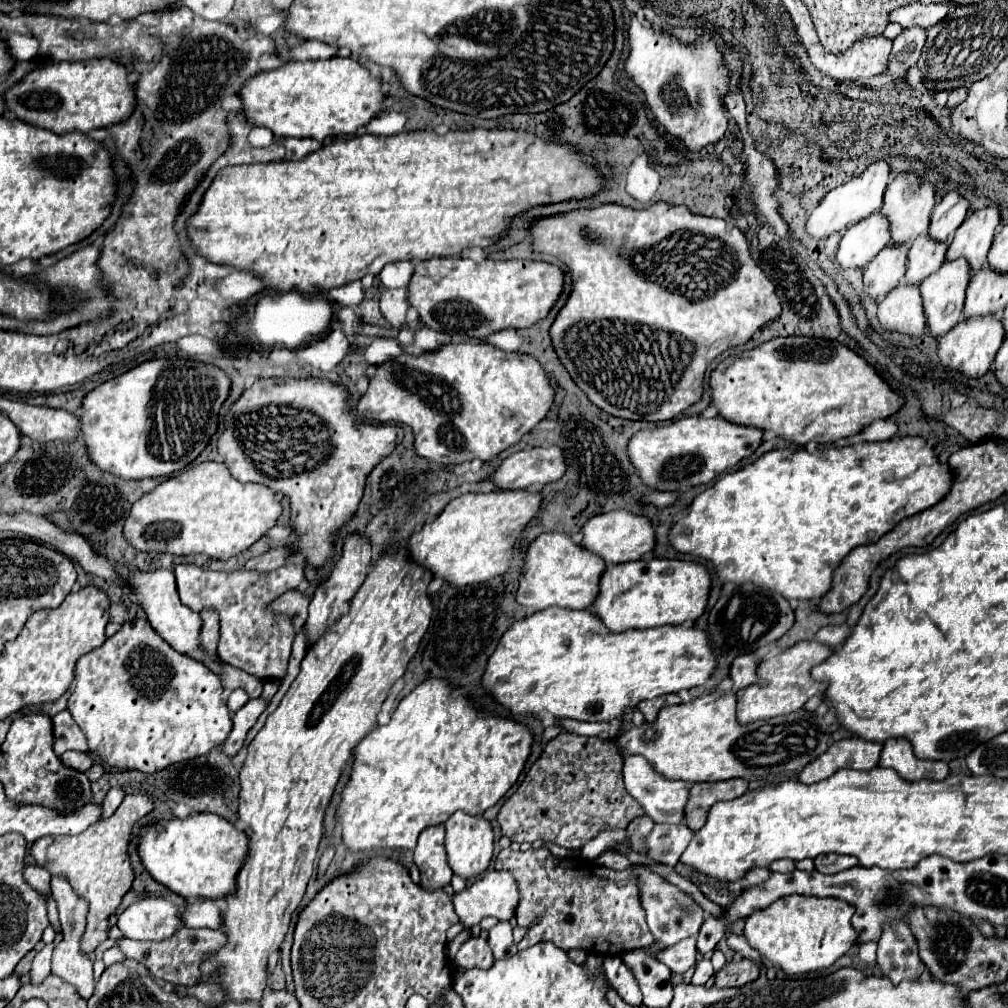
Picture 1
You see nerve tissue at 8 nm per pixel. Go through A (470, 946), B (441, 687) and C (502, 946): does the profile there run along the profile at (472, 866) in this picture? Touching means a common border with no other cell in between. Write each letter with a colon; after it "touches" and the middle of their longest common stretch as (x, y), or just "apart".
A: apart
B: touches (462, 811)
C: apart

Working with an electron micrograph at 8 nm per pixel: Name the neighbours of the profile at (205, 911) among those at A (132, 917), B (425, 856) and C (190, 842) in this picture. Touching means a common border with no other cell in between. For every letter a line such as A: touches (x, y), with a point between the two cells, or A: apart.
A: touches (182, 918)
B: apart
C: touches (207, 899)

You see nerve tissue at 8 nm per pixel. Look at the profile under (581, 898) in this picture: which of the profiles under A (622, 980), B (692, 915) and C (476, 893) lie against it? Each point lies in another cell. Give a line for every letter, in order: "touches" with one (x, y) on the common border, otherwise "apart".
A: touches (611, 955)
B: touches (643, 907)
C: touches (516, 883)

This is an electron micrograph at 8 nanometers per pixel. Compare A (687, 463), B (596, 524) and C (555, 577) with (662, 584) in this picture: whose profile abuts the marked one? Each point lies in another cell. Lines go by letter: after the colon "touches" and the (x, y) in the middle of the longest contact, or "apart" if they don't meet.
A: apart
B: touches (623, 561)
C: touches (599, 587)

